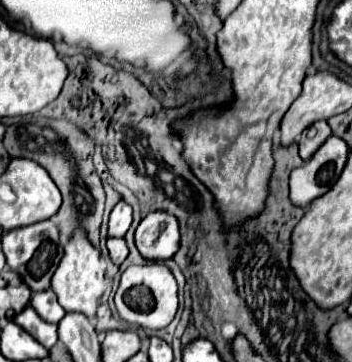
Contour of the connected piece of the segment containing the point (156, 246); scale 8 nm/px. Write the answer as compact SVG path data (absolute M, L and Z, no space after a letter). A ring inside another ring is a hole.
M149 212L135 232L135 244L147 260L167 260L179 250L179 222L167 212Z

